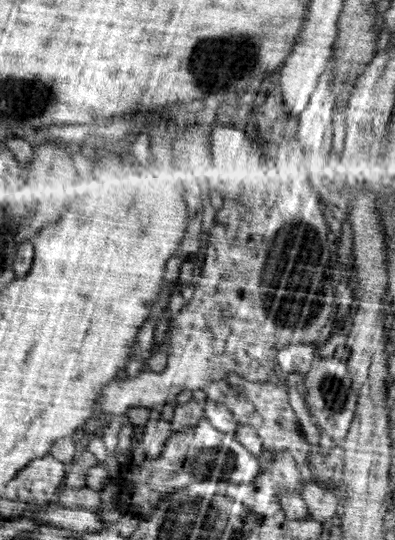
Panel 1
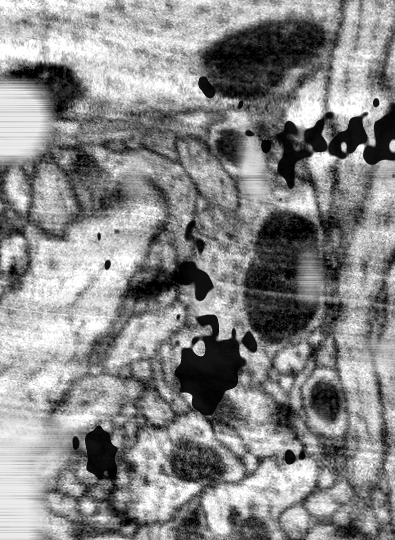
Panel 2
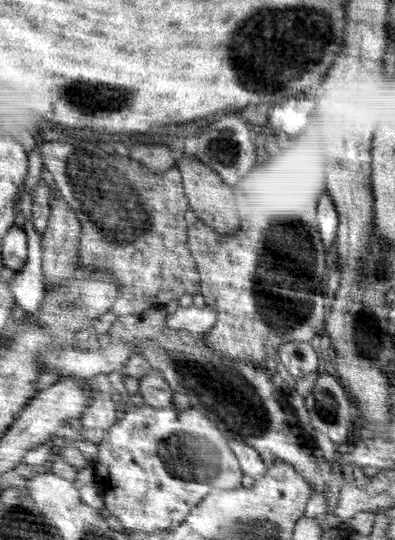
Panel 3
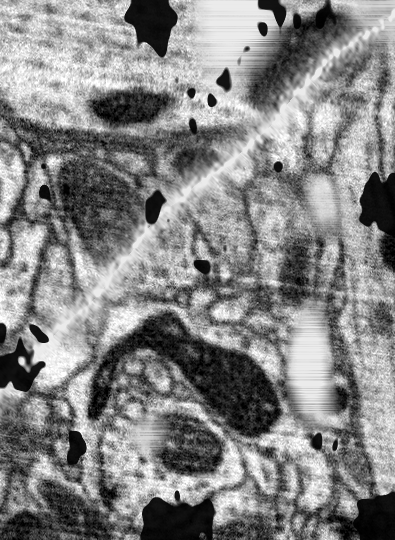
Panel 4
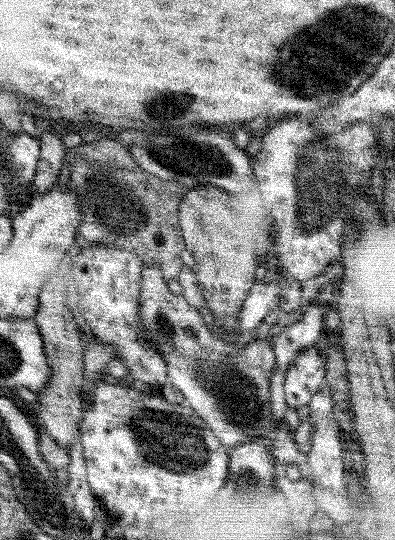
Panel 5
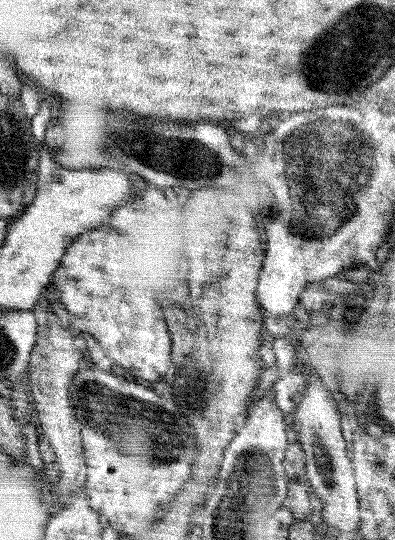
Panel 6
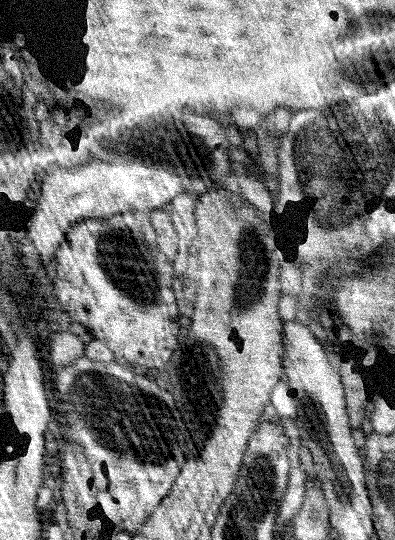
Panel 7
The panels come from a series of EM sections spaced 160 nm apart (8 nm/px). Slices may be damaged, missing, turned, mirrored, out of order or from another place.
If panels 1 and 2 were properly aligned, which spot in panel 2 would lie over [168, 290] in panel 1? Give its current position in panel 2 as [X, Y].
[156, 281]

